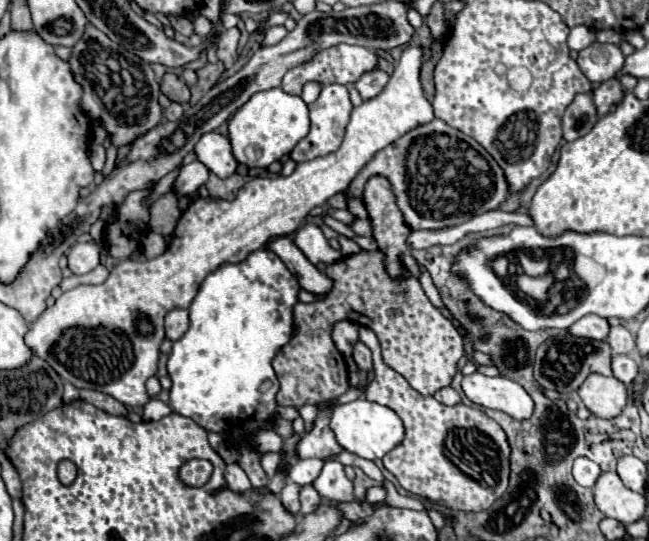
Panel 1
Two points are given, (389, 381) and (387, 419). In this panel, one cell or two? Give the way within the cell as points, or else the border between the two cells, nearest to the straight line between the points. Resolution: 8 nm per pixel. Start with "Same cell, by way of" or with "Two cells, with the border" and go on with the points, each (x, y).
Two cells, with the border (363, 396), (371, 402), (377, 402), (377, 404), (391, 408), (404, 424), (405, 433), (403, 441), (396, 448), (387, 452), (382, 459)

